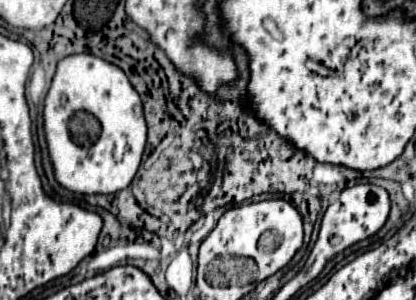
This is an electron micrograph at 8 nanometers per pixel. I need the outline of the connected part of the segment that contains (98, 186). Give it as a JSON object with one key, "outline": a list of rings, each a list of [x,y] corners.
{"outline":[[[72,54],[58,62],[44,106],[44,132],[56,180],[78,194],[112,194],[130,186],[146,146],[142,100],[122,68],[94,54]]]}

